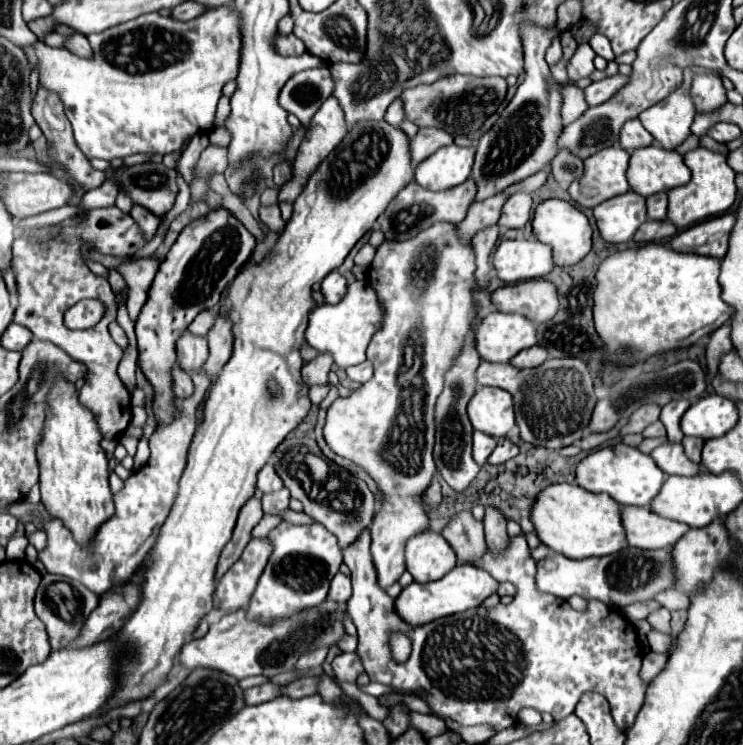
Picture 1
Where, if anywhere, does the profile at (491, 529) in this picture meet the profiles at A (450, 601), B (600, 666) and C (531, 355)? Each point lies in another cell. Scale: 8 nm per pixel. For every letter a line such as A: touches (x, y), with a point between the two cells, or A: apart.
A: apart
B: touches (501, 548)
C: apart

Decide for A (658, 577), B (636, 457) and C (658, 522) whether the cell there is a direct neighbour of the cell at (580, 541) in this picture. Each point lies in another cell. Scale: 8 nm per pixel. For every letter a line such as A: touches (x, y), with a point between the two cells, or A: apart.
A: touches (589, 556)
B: touches (599, 493)
C: touches (623, 527)

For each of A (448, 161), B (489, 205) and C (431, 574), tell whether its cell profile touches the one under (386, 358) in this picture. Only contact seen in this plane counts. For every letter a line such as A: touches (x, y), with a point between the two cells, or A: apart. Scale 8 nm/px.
A: apart
B: touches (458, 238)
C: touches (404, 546)

